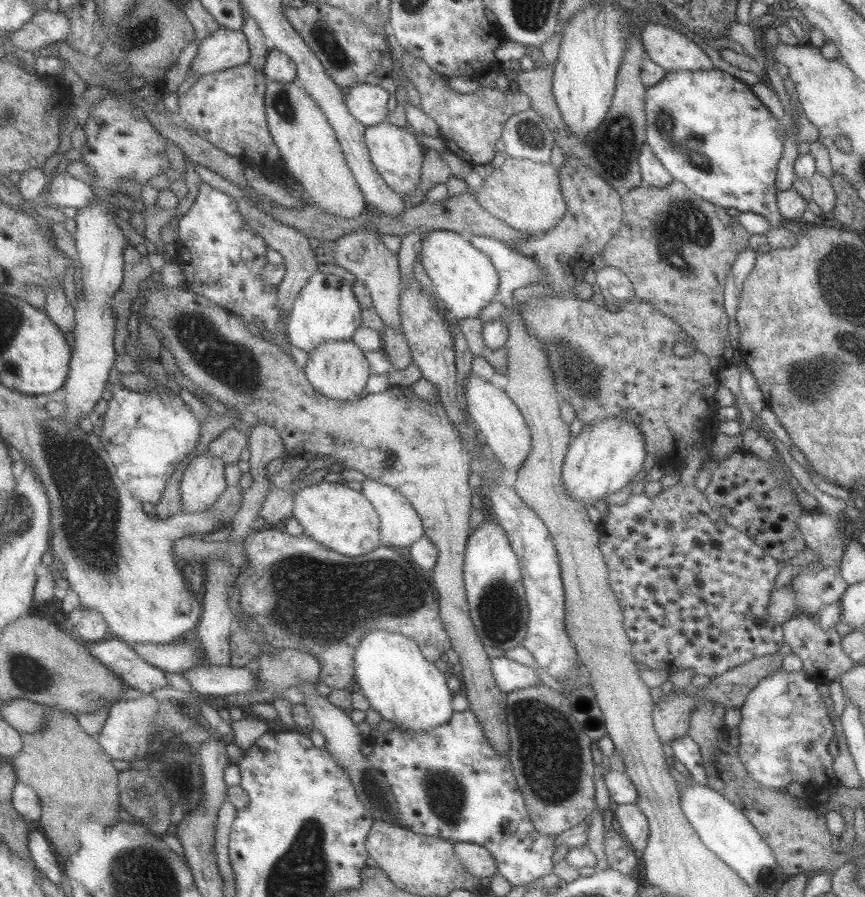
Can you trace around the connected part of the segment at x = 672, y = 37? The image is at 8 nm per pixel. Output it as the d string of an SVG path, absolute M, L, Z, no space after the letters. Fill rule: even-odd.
M642 20L640 42L644 53L653 63L667 71L713 70L711 60L702 52L695 41L678 30L661 24Z

